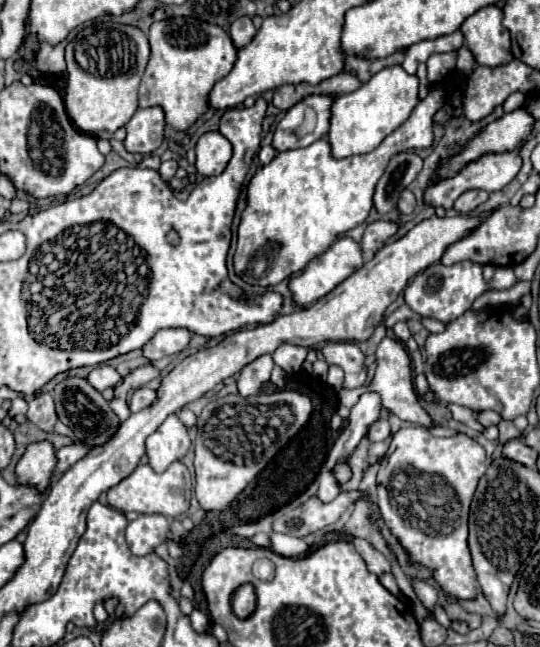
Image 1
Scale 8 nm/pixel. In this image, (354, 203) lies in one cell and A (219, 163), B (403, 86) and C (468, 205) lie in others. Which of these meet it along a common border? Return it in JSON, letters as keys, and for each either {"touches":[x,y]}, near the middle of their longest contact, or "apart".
{"A":"apart","B":{"touches":[375,147]},"C":"apart"}

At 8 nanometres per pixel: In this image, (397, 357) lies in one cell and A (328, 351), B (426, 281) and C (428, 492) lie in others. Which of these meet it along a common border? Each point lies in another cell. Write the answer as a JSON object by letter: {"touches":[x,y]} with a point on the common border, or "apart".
{"A":{"touches":[357,387]},"B":"apart","C":{"touches":[419,425]}}

